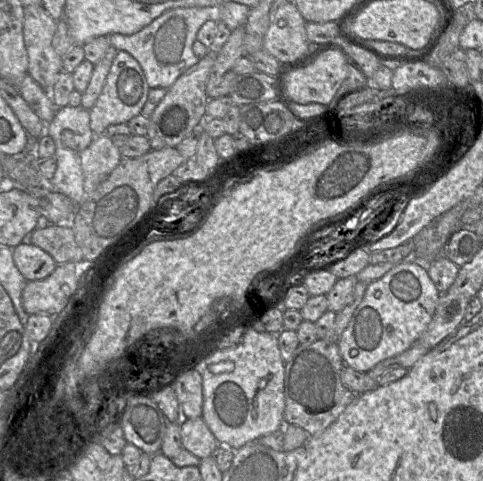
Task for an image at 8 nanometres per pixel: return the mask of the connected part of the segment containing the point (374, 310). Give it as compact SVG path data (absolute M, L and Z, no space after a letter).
M414 262L399 263L382 278L368 284L362 302L354 311L338 341L345 365L360 372L368 372L381 361L408 350L418 341L432 321L439 296L440 292L427 270Z

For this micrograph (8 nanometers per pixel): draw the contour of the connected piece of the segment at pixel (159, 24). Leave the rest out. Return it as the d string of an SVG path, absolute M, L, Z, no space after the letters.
M179 7L165 11L135 34L112 34L106 37L108 37L109 44L117 51L129 53L139 63L150 89L168 89L182 74L198 63L199 59L194 55L192 45L196 41L198 30L206 21L211 19L216 23L219 22L218 7Z

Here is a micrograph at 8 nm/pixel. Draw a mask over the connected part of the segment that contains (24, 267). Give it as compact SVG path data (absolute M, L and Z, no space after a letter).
M24 241L12 249L14 264L27 281L42 280L56 268L56 262L44 250Z

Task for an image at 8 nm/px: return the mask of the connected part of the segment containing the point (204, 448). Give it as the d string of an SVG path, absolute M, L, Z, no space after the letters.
M203 418L186 419L180 426L182 447L197 458L211 457L219 442Z

